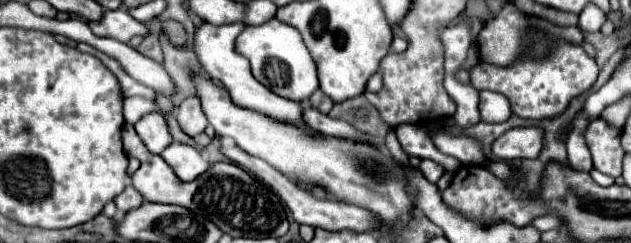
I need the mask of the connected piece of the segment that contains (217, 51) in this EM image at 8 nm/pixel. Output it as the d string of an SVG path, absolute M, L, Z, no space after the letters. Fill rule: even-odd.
M203 23L203 27L197 29L195 33L195 45L193 51L201 63L201 67L205 69L205 73L211 79L219 79L223 81L223 85L227 87L227 91L231 93L231 99L235 105L239 107L249 107L253 111L265 113L269 117L275 117L279 121L285 123L293 123L293 125L301 125L301 105L289 99L283 99L279 95L275 95L273 91L265 89L265 85L261 85L249 69L249 61L245 57L241 57L241 53L237 53L235 49L235 39L237 35L245 29L243 23L235 23L235 25L211 25L211 23Z

